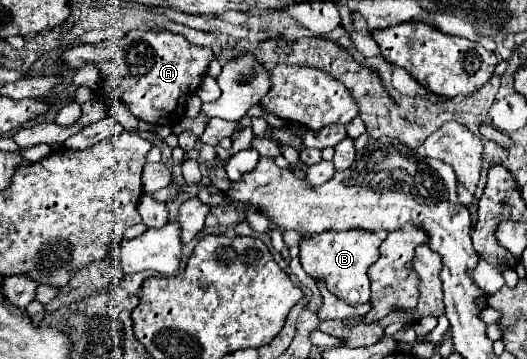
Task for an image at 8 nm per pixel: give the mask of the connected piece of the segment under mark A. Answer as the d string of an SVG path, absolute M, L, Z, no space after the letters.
M130 30L122 38L110 38L98 44L80 44L60 56L66 68L72 70L92 62L100 70L100 94L108 105L119 100L128 106L134 118L160 126L174 126L184 118L186 100L200 86L212 58L214 54L210 48L194 46L184 36L168 30Z

